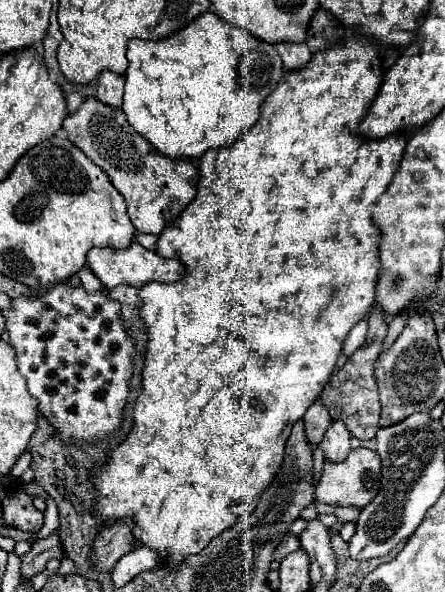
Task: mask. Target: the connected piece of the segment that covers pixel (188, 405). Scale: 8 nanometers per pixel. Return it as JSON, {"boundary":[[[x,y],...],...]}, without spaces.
{"boundary":[[[352,36],[344,44],[336,44],[320,54],[314,54],[306,68],[284,72],[278,88],[266,96],[262,112],[256,124],[238,136],[230,148],[208,150],[200,158],[200,180],[196,198],[180,212],[180,216],[166,226],[156,242],[156,254],[164,258],[176,258],[184,264],[186,272],[176,282],[148,282],[138,290],[142,304],[138,316],[148,330],[146,356],[142,368],[142,396],[136,398],[132,418],[134,426],[126,434],[124,442],[108,450],[108,460],[98,468],[94,476],[94,488],[98,490],[92,514],[102,522],[118,522],[132,518],[132,536],[138,546],[152,548],[160,554],[160,560],[168,568],[176,568],[190,554],[198,554],[210,544],[214,536],[230,528],[240,516],[248,516],[270,486],[274,476],[280,472],[284,462],[284,446],[290,436],[294,422],[302,420],[306,410],[316,402],[322,388],[332,376],[336,360],[342,352],[342,344],[356,322],[364,320],[374,304],[376,274],[380,268],[378,244],[380,236],[372,224],[372,206],[388,188],[394,172],[398,170],[408,136],[388,136],[382,140],[364,140],[356,134],[358,124],[364,120],[378,88],[382,84],[382,62],[378,58],[378,46],[364,38]]]}

